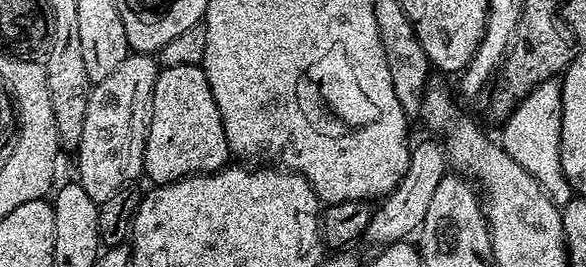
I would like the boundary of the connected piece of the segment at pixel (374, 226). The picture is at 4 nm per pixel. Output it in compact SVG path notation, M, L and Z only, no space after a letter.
M440 140L437 141L421 141L418 145L416 142L412 146L409 162L407 163L407 171L403 175L403 179L399 179L399 183L374 208L373 218L371 223L367 223L364 235L366 242L370 241L371 244L377 245L373 247L393 245L396 241L412 238L412 233L414 236L420 230L423 219L427 219L427 207L431 204L433 196L435 196L435 187L439 187L439 183L447 175L447 149Z

